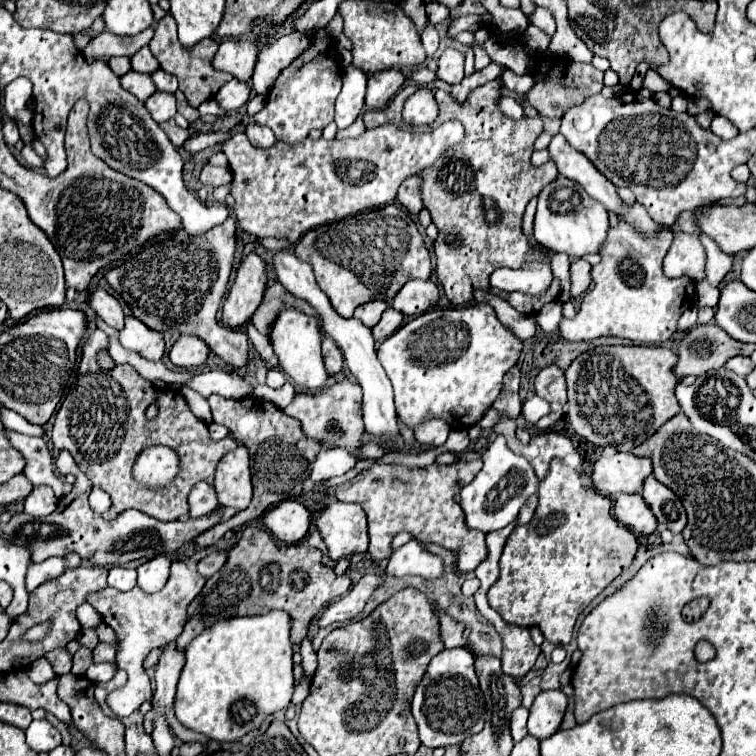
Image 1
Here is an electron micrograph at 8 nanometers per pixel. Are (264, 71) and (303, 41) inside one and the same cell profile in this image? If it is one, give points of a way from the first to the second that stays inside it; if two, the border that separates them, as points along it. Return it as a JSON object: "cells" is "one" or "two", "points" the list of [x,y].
{"cells":"one","points":[[268,63],[299,47]]}

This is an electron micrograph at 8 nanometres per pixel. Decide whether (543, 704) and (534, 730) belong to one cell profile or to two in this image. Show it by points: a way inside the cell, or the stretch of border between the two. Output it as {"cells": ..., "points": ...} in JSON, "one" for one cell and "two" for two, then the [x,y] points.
{"cells":"one","points":[[533,729]]}

